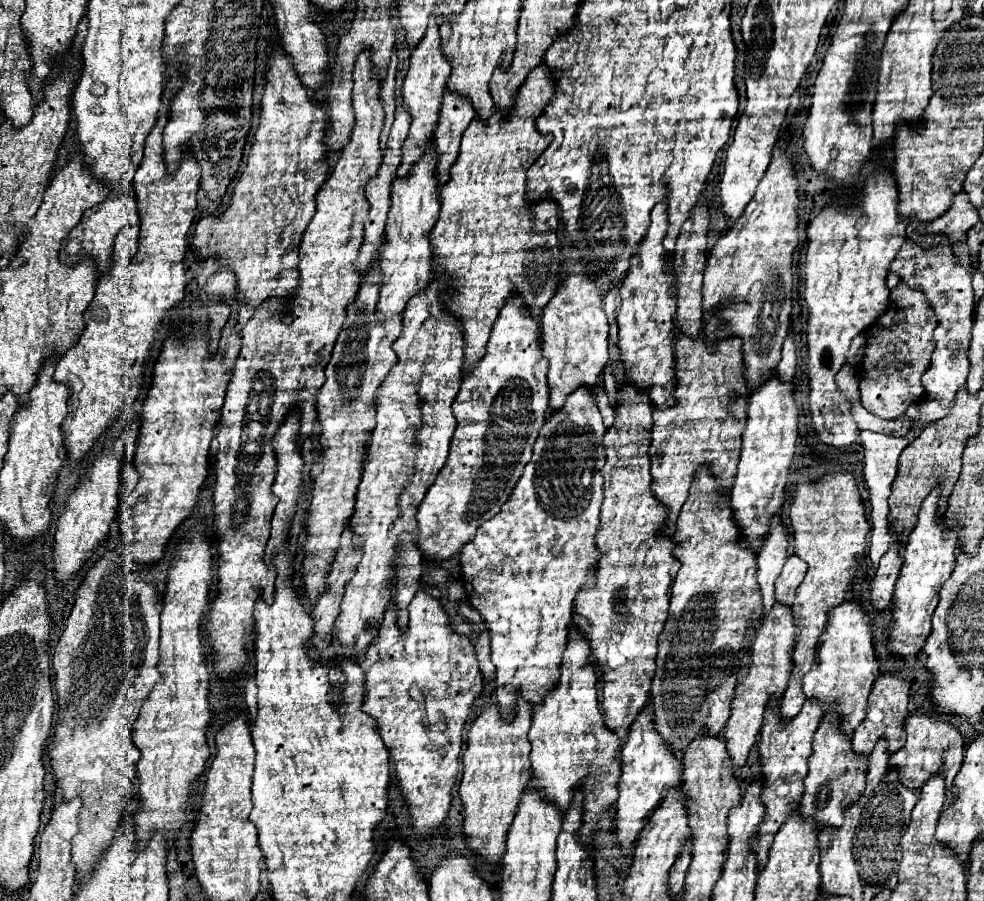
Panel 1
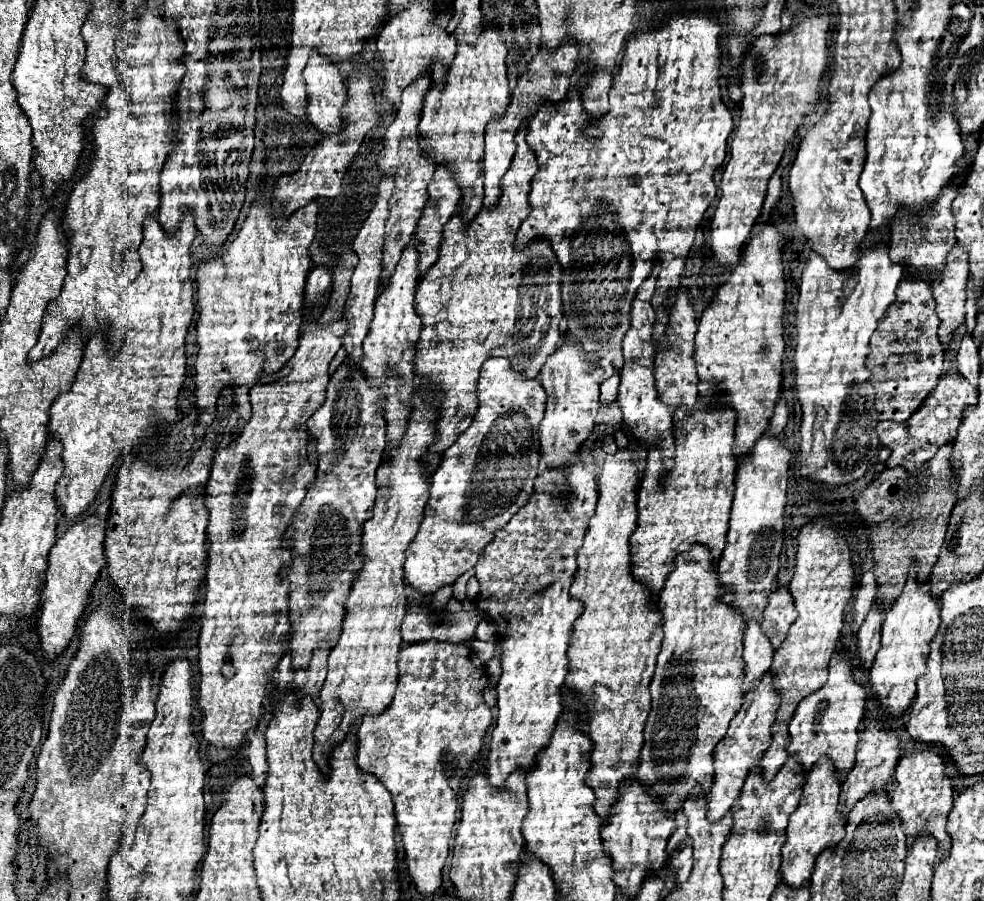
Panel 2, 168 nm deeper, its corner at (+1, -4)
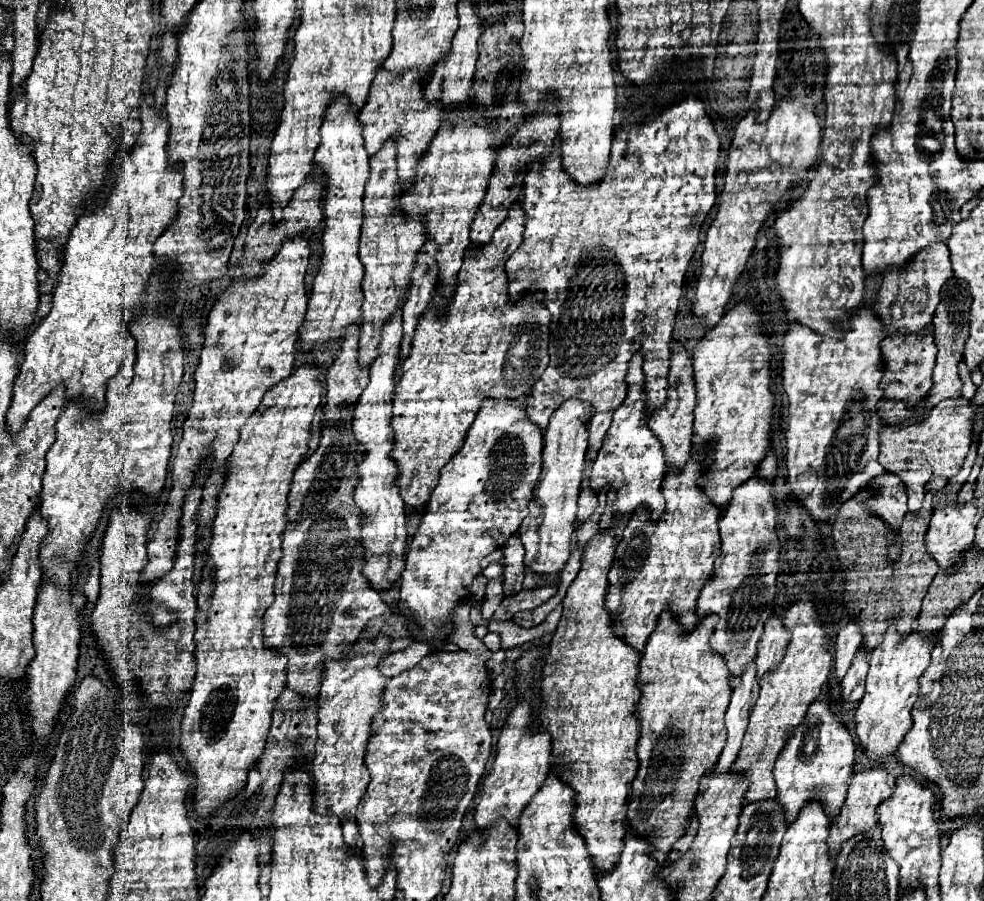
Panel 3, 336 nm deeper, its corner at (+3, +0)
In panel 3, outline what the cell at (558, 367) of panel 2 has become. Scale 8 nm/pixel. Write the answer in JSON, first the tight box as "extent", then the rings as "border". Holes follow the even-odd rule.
{"extent":[519,399,593,583],"border":[[[567,399],[557,407],[549,419],[547,429],[543,431],[543,467],[541,477],[535,485],[533,499],[529,503],[529,515],[519,527],[519,539],[525,547],[525,565],[549,577],[547,583],[557,583],[557,573],[565,567],[569,559],[569,537],[575,529],[577,515],[577,497],[583,479],[583,463],[589,439],[589,423],[583,421],[593,409],[591,403],[581,399]]]}

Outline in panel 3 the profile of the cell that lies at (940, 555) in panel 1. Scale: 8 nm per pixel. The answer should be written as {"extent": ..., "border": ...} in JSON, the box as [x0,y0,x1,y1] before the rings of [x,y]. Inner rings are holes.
{"extent":[855,625,933,759],"border":[[[891,625],[883,641],[871,651],[869,675],[865,695],[855,711],[857,735],[871,755],[871,759],[883,759],[895,753],[897,743],[905,737],[905,731],[913,725],[911,707],[919,697],[919,677],[929,667],[933,651],[933,635],[923,635],[911,631],[901,637],[901,633]]]}

